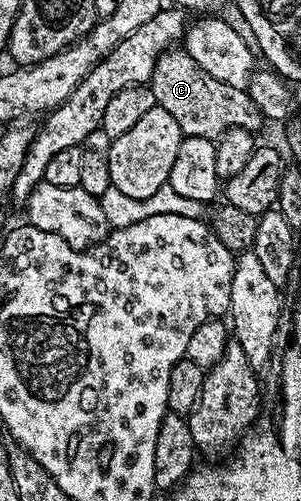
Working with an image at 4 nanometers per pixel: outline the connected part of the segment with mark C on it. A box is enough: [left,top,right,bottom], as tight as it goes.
[150,50,266,141]

